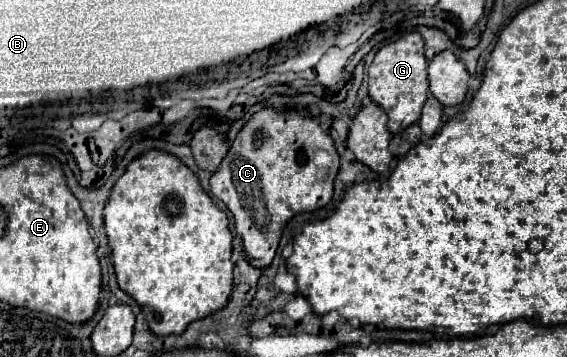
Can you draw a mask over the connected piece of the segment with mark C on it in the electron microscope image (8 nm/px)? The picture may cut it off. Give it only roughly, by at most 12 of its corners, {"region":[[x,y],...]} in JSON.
{"region":[[272,108],[210,178],[246,260],[272,264],[286,222],[332,200],[334,142]]}

